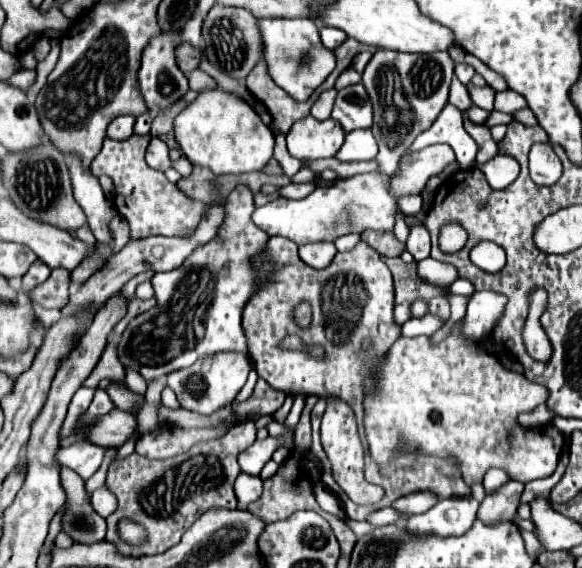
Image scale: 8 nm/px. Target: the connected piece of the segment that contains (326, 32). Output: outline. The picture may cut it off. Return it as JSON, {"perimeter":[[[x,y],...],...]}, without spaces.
{"perimeter":[[[322,26],[320,36],[322,36],[322,44],[330,50],[338,48],[346,40],[346,34],[342,30],[336,30],[336,28],[330,28],[330,26]]]}

